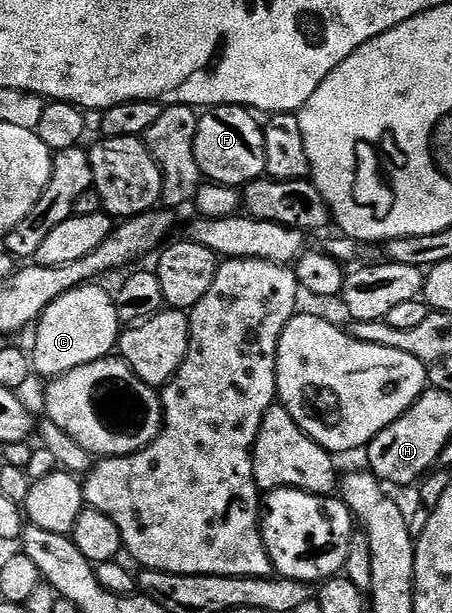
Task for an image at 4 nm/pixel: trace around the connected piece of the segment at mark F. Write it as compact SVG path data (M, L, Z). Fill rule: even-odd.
M216 104L200 115L195 135L195 158L200 173L208 181L246 186L264 175L263 124L254 118L256 119L248 109L241 108L238 104Z

